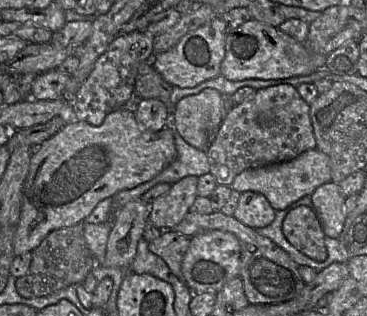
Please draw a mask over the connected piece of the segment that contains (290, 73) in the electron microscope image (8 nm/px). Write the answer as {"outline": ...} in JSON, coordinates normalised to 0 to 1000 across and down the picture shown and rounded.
{"outline":[[[681,60],[638,95],[619,95],[599,237],[629,256],[837,241],[883,215],[888,180],[845,165],[826,136],[771,104],[757,85]]]}

